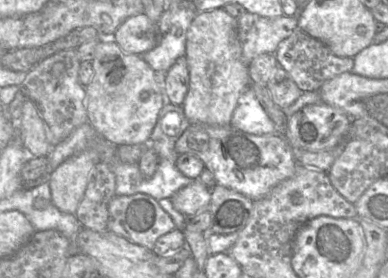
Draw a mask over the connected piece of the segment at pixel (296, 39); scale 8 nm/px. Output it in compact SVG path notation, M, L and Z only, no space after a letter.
M300 29L294 31L282 41L274 55L278 64L304 92L318 91L325 82L340 74L351 72L354 66L354 59L352 57L336 56L326 44L309 36Z

